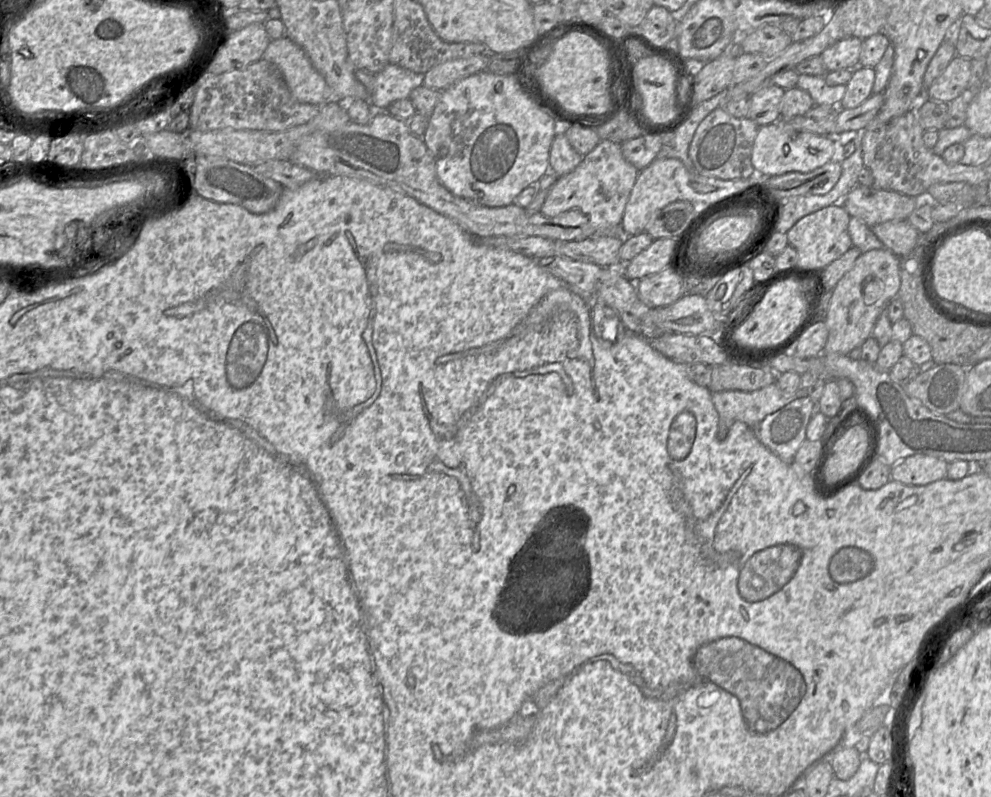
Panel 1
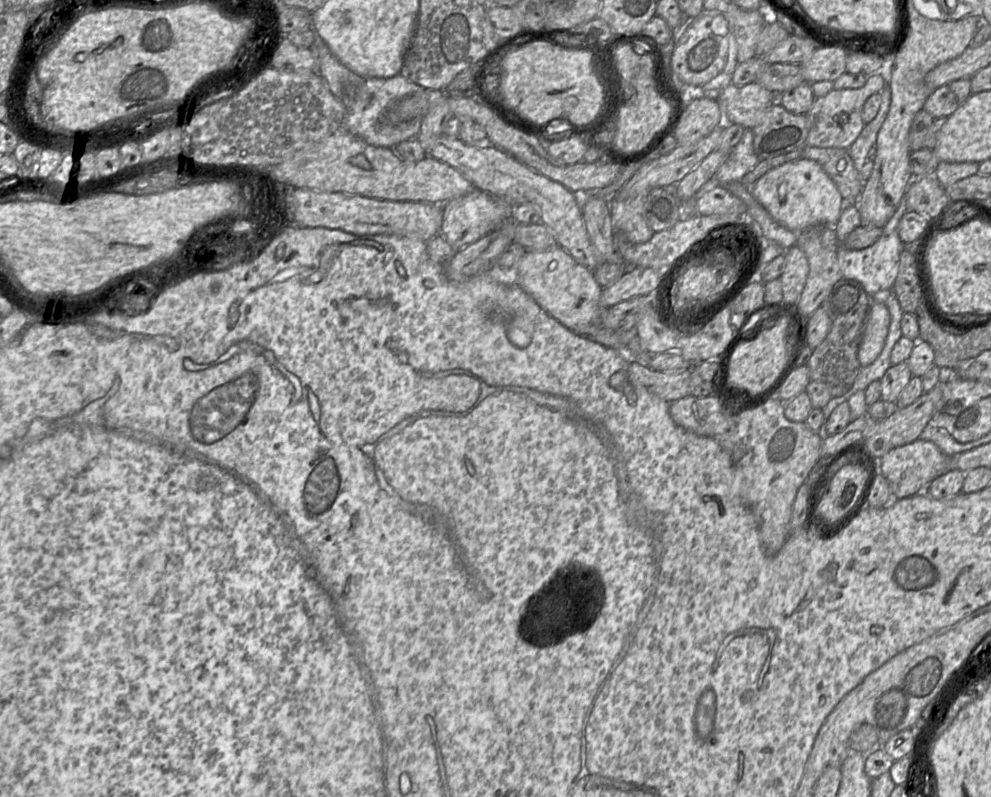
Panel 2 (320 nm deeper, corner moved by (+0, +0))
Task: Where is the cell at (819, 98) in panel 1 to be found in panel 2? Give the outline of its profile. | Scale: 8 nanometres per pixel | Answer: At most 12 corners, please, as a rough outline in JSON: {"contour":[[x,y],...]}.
{"contour":[[884,86],[861,88],[815,98],[806,146],[848,150],[865,126],[862,109]]}

